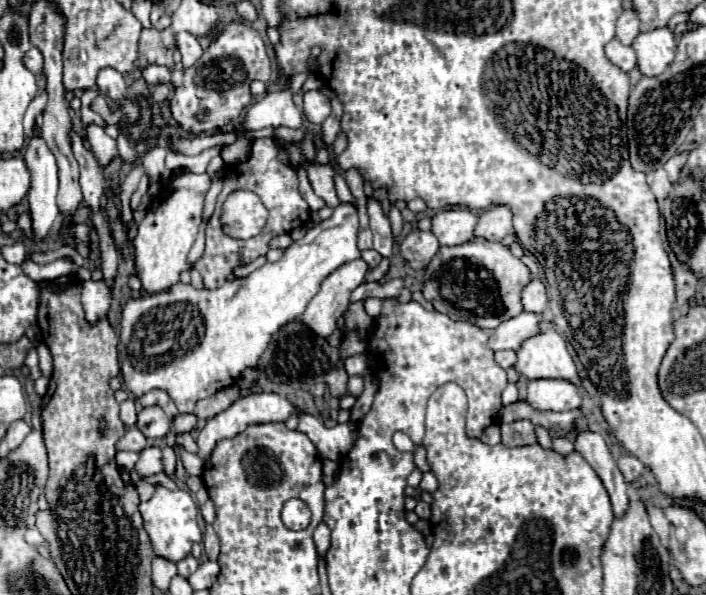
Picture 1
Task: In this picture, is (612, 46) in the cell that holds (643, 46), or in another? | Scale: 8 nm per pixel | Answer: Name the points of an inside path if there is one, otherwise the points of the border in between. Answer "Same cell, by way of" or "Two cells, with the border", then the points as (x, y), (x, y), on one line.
Two cells, with the border (632, 45), (632, 48), (634, 49), (634, 52), (637, 56), (637, 68)

